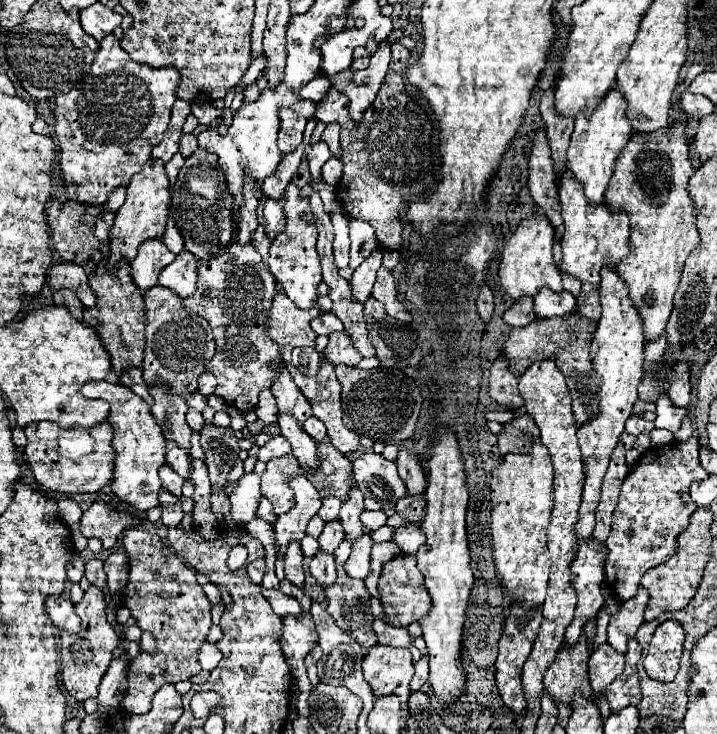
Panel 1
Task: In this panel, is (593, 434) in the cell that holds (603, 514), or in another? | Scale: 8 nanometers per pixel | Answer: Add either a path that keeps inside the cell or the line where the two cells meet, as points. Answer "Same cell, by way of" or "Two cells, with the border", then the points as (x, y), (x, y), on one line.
Two cells, with the border (592, 539), (596, 522), (595, 512), (597, 511), (601, 495), (601, 484), (605, 477), (613, 448), (617, 445), (619, 436), (624, 431)

